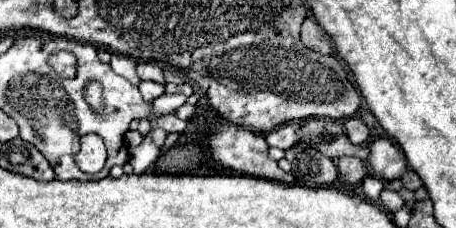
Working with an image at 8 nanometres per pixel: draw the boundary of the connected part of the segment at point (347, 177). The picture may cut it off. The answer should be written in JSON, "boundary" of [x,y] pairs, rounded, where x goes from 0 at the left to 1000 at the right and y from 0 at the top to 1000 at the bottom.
{"boundary":[[[748,689],[739,706],[739,741],[743,741],[743,776],[752,803],[765,803],[765,811],[787,811],[805,768],[809,768],[809,741],[800,724],[800,706],[783,697],[783,689]]]}

